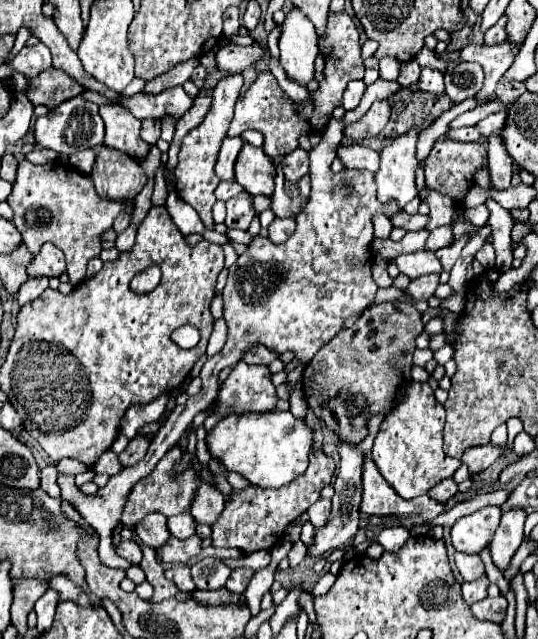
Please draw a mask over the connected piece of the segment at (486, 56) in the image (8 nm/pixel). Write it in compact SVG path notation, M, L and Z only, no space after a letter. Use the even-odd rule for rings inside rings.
M506 38L502 44L494 44L494 46L470 44L464 50L460 50L462 60L478 62L484 68L483 87L476 95L478 106L484 105L486 96L490 96L496 90L498 80L512 66L512 62L514 62L518 52L520 52L520 44L518 42L510 42L510 38Z

